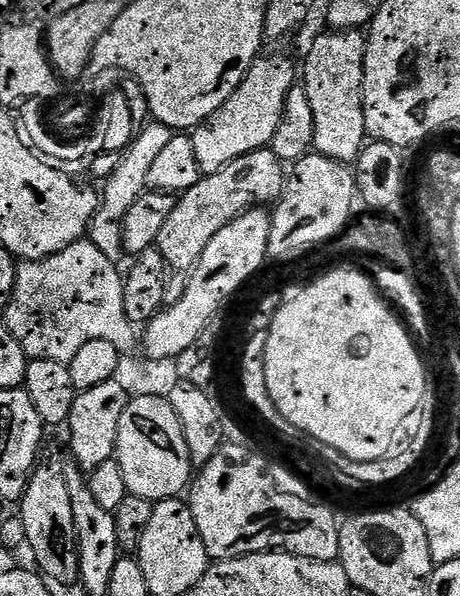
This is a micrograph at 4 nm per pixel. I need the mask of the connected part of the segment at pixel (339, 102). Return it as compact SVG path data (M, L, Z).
M356 29L328 31L313 41L305 57L303 84L315 118L313 147L327 159L352 166L367 144L363 119L363 75L365 74L364 32Z

